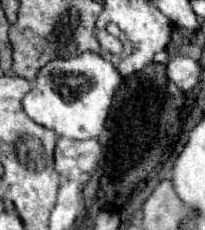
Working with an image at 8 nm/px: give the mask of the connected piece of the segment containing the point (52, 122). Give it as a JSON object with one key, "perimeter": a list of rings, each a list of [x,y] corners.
{"perimeter":[[[86,51],[80,57],[50,61],[46,67],[42,67],[22,105],[32,121],[56,131],[62,137],[80,141],[98,139],[100,131],[104,129],[114,91],[120,83],[122,77],[108,59]]]}

